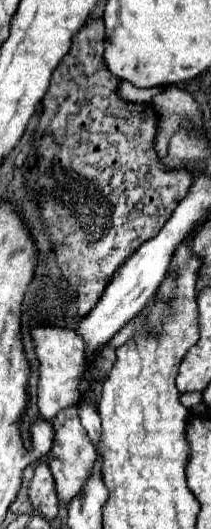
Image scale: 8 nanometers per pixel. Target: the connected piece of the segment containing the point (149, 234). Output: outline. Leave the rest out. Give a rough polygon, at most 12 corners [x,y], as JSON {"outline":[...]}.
{"outline":[[91,18],[29,186],[79,314],[193,184],[155,152]]}

